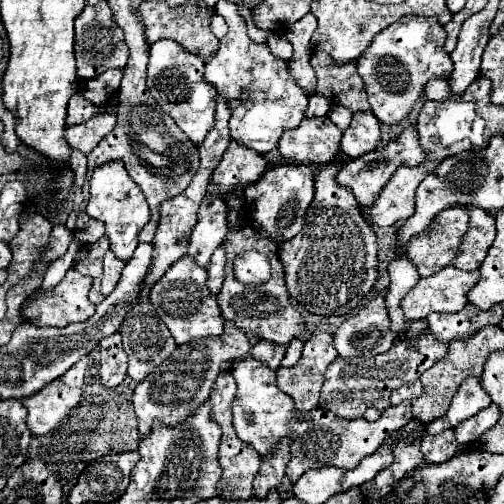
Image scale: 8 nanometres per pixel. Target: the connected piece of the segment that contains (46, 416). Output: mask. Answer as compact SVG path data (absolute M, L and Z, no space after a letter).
M82 357L74 367L70 367L64 375L60 375L58 379L54 379L52 383L48 383L44 389L40 389L38 393L26 397L22 403L28 409L28 419L26 425L30 429L32 435L46 435L48 431L52 431L54 427L60 425L60 421L78 407L78 403L82 403L82 399L86 399L86 373L88 367L88 357Z

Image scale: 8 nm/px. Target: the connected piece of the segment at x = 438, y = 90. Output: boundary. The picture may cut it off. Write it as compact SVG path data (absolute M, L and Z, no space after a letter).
M430 79L430 83L426 83L426 87L424 87L422 99L424 101L442 101L442 99L448 99L450 95L452 93L450 93L448 81L444 81L444 79Z

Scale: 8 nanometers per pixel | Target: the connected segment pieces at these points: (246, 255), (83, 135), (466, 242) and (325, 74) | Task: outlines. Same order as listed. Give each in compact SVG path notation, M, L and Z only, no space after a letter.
M250 249L238 253L234 259L234 277L240 283L250 283L250 285L262 285L270 279L270 263L264 259L262 253Z
M98 113L90 121L82 125L66 127L66 141L72 149L82 153L90 153L116 125L116 115L112 113Z
M466 207L466 209L470 215L470 223L468 223L468 231L462 237L460 251L454 257L452 265L464 271L472 271L472 269L478 269L480 263L484 261L486 251L490 249L496 237L496 225L490 213L478 207Z
M314 53L310 59L310 65L314 67L316 77L318 77L316 93L324 95L334 105L342 105L350 109L352 113L370 109L364 83L356 71L356 63L326 65L326 55Z

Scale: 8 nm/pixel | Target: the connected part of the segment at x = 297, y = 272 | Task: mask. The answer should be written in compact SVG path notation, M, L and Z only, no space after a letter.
M340 151L334 163L328 163L316 175L316 195L306 211L302 231L278 251L284 263L288 295L314 315L348 315L378 279L376 235L358 211L360 205L354 193L338 185L338 167L342 167Z

